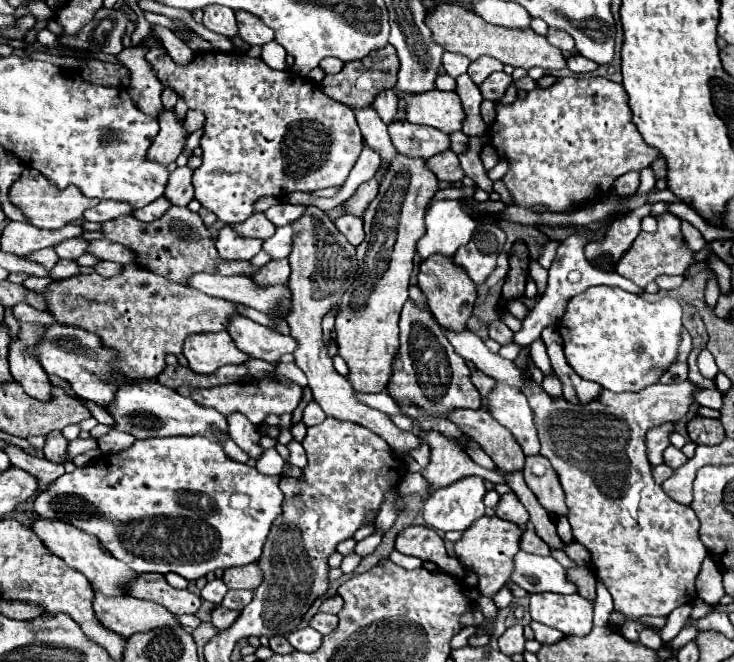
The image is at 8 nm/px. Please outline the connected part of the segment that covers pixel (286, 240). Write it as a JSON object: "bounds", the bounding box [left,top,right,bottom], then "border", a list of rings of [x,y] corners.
{"bounds":[262,225,294,259],"border":[[[290,225],[278,227],[272,237],[264,239],[262,249],[270,255],[270,259],[284,259],[284,257],[288,257],[290,247],[292,247],[292,235],[294,235],[294,231]]]}

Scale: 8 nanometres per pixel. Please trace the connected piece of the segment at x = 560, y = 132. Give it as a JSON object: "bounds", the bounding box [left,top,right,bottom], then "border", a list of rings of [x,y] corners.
{"bounds":[488,77,658,213],"border":[[[566,77],[546,89],[538,87],[526,93],[526,97],[516,97],[510,105],[496,103],[496,119],[490,125],[488,139],[498,157],[508,163],[508,173],[502,181],[508,187],[514,205],[524,209],[542,205],[550,213],[566,213],[608,195],[620,175],[640,171],[658,157],[658,151],[644,143],[632,123],[632,109],[628,107],[624,87],[606,77]]]}

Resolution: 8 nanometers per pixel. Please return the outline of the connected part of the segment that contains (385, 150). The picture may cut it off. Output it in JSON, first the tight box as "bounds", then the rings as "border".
{"bounds":[354,107,398,179],"border":[[[372,107],[356,109],[354,115],[356,115],[356,121],[360,125],[360,131],[364,135],[366,145],[380,155],[380,163],[382,165],[380,165],[380,173],[378,175],[380,175],[380,179],[384,179],[392,159],[398,155],[398,151],[394,149],[394,145],[392,145],[392,141],[388,137],[386,125],[382,123],[382,119],[376,115],[376,111]]]}

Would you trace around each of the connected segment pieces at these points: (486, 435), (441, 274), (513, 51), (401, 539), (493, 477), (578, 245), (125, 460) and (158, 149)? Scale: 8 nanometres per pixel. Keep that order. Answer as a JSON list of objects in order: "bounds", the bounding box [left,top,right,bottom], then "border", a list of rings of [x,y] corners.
[{"bounds":[446,407,524,471],"border":[[[482,407],[476,411],[448,411],[446,417],[448,421],[456,423],[468,437],[472,437],[502,471],[516,471],[524,467],[524,453],[514,441],[512,433],[496,419],[492,419],[492,415],[488,415],[488,411],[484,411]]]},{"bounds":[418,255,476,333],"border":[[[434,255],[432,259],[426,259],[420,263],[420,273],[418,273],[418,287],[424,293],[430,311],[434,313],[436,321],[454,333],[460,333],[466,329],[466,321],[470,319],[474,311],[474,301],[476,301],[476,287],[468,279],[460,267],[454,265],[452,259],[444,259],[440,255]]]},{"bounds":[424,1,566,69],"border":[[[442,1],[436,7],[432,7],[432,11],[426,13],[424,23],[432,31],[434,43],[440,43],[440,47],[444,47],[446,51],[466,55],[472,61],[482,55],[490,55],[502,63],[508,63],[512,67],[522,67],[522,69],[530,69],[536,65],[542,69],[566,67],[566,59],[564,59],[562,51],[552,47],[544,35],[538,35],[532,29],[504,29],[504,27],[486,23],[474,11],[470,11],[462,5]]]},{"bounds":[396,525,464,579],"border":[[[424,525],[406,527],[396,537],[396,549],[404,555],[414,555],[414,557],[420,557],[422,561],[432,561],[444,573],[454,575],[456,579],[464,577],[462,563],[458,559],[446,555],[442,537],[430,527],[424,527]]]},{"bounds":[403,431,505,491],"border":[[[428,431],[428,445],[432,447],[428,467],[419,469],[418,464],[411,462],[409,455],[405,456],[403,460],[406,471],[411,473],[420,472],[421,475],[424,475],[424,477],[428,479],[430,491],[436,491],[436,489],[440,489],[440,487],[444,487],[444,485],[450,485],[450,483],[454,483],[454,481],[466,477],[466,475],[480,475],[480,477],[484,477],[485,480],[489,480],[494,484],[505,483],[505,479],[502,475],[496,473],[494,470],[478,467],[478,465],[468,457],[466,451],[460,451],[460,443],[456,443],[456,439],[448,439],[448,437],[444,437],[444,435],[436,435],[436,431]]]},{"bounds":[514,233,642,345],"border":[[[574,233],[570,235],[568,239],[562,241],[562,245],[558,247],[558,253],[556,253],[556,259],[548,271],[548,287],[544,291],[544,295],[538,299],[536,307],[530,311],[530,315],[522,321],[522,329],[518,333],[514,333],[514,343],[520,343],[520,345],[530,345],[532,341],[536,341],[542,333],[544,327],[548,325],[554,325],[562,319],[564,311],[566,311],[566,303],[568,299],[572,299],[574,295],[586,291],[588,287],[592,285],[618,285],[626,291],[632,291],[632,293],[642,293],[640,287],[636,287],[632,281],[626,281],[622,275],[618,273],[606,273],[606,271],[600,271],[600,269],[594,269],[586,257],[584,257],[584,245],[588,243],[588,235],[586,233]]]},{"bounds":[32,427,282,579],"border":[[[212,427],[214,437],[218,437],[218,441],[212,441],[204,435],[190,435],[190,437],[162,437],[162,439],[142,439],[142,441],[134,441],[132,447],[120,451],[120,453],[106,453],[106,457],[100,457],[100,461],[94,461],[92,465],[80,467],[72,473],[64,473],[60,479],[56,479],[56,483],[52,483],[52,487],[48,487],[48,491],[40,491],[38,497],[32,503],[34,513],[40,519],[56,519],[56,521],[64,521],[64,523],[72,523],[74,527],[80,527],[82,531],[96,535],[98,541],[120,561],[124,561],[130,569],[134,569],[136,573],[178,573],[184,579],[198,579],[204,577],[210,571],[216,569],[228,569],[228,567],[238,567],[238,565],[248,565],[248,563],[256,563],[262,555],[262,545],[266,541],[266,535],[270,531],[270,525],[274,521],[276,515],[280,515],[280,505],[282,505],[282,491],[278,487],[278,479],[280,477],[268,477],[256,471],[256,467],[250,467],[246,463],[238,463],[232,461],[226,451],[224,451],[224,443],[228,441],[228,435],[216,427]]]},{"bounds":[148,111,188,165],"border":[[[162,111],[158,123],[160,123],[160,131],[152,141],[152,147],[148,149],[148,159],[152,159],[154,163],[170,165],[182,153],[184,139],[188,133],[184,131],[182,121],[176,119],[174,111]]]}]

